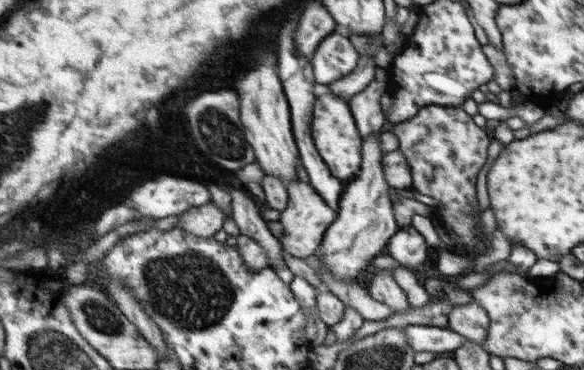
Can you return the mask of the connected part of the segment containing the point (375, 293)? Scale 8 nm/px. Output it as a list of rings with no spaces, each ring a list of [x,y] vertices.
[[[381,269],[373,272],[373,278],[369,280],[369,296],[377,302],[391,307],[391,314],[401,313],[409,307],[405,291],[397,284],[392,276],[392,271]]]

